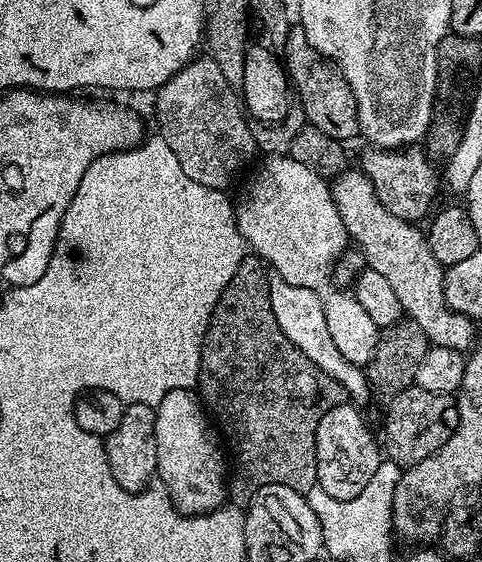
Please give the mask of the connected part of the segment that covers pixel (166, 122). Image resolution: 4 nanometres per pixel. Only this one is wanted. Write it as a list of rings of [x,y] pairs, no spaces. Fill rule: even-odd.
[[[209,56],[191,58],[188,65],[180,68],[180,72],[176,72],[176,76],[172,76],[163,86],[158,87],[153,98],[154,114],[158,117],[157,133],[164,140],[164,144],[172,148],[176,160],[180,160],[184,176],[196,180],[196,184],[225,191],[226,185],[237,176],[238,169],[256,154],[256,147],[252,132],[246,123],[242,103],[238,101],[238,93],[228,84],[220,64],[216,64],[216,60]]]

